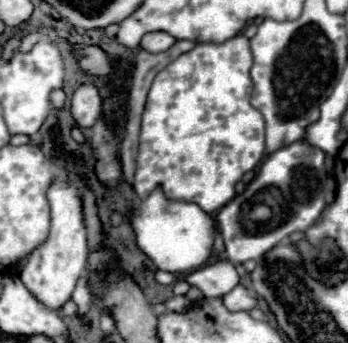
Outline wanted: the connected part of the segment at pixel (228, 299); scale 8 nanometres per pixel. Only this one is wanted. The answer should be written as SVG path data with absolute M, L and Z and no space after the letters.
M238 284L232 292L224 294L222 296L222 302L224 306L230 310L230 312L240 312L240 310L250 310L256 306L256 298L250 294L250 290L242 284Z

